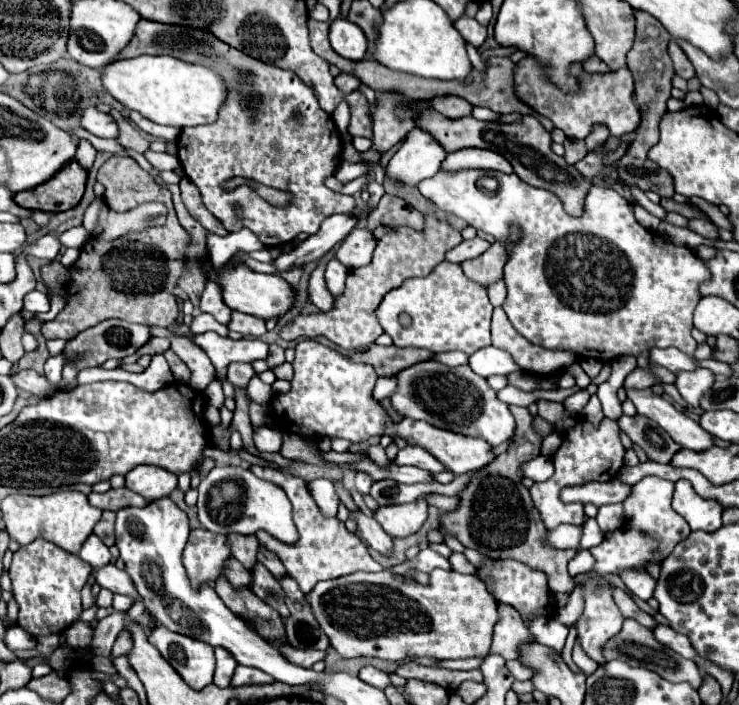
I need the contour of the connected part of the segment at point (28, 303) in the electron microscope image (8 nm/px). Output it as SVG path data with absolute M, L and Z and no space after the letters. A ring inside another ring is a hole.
M31 291L29 295L25 295L25 311L33 311L33 313L39 313L39 311L49 311L49 295L43 293L43 291Z

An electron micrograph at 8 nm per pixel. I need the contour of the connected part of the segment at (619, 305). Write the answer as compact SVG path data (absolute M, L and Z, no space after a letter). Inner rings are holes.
M477 169L457 171L457 173L443 173L443 171L439 171L431 181L421 181L417 187L419 187L421 195L431 199L441 211L463 219L467 225L475 227L477 231L485 231L485 233L493 235L497 241L501 241L505 245L505 249L507 249L507 263L503 267L503 281L505 281L505 287L507 287L507 299L503 303L503 309L505 309L507 317L511 319L513 327L527 341L531 341L535 345L541 345L545 349L573 351L573 355L577 355L579 359L593 357L593 359L605 361L605 363L615 359L615 357L619 357L619 355L635 355L637 357L639 353L643 353L643 349L651 349L651 347L677 347L679 351L683 351L685 355L695 359L697 343L691 337L691 329L693 329L691 315L693 315L693 309L695 309L697 301L701 299L699 287L701 287L701 283L705 283L705 279L709 279L709 267L705 267L705 261L701 257L697 257L691 249L677 247L677 245L664 242L662 238L659 239L657 237L655 232L641 227L637 223L637 219L635 219L633 205L629 205L629 201L625 197L621 197L615 189L605 187L605 185L591 185L589 191L587 191L587 197L585 197L583 215L581 217L571 217L563 209L563 203L561 203L561 199L557 199L557 195L553 195L551 191L545 191L545 189L539 189L539 187L533 187L533 185L521 181L515 173L505 175L505 173L499 173L499 171L477 171ZM489 177L497 181L497 189L487 189L485 187L485 179L489 179ZM509 227L517 227L519 229L519 241L509 243Z

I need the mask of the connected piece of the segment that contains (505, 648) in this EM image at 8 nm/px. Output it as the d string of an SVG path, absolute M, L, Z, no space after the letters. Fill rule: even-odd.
M497 603L497 609L499 609L499 621L493 631L493 643L489 653L501 655L503 659L517 659L519 645L535 639L523 625L521 615L513 611L513 607L505 607L505 603Z

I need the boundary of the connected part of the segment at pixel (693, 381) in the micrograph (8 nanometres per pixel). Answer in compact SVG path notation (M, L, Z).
M697 367L697 371L679 371L675 379L675 387L679 389L681 397L687 401L689 407L699 407L701 405L701 395L713 387L715 375L709 369Z

